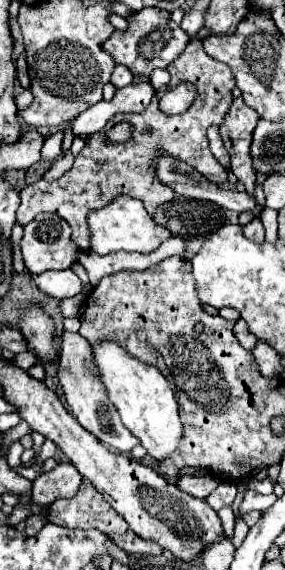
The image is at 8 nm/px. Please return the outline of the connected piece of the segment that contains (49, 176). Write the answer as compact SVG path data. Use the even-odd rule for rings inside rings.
M68 150L68 152L66 152L66 156L64 156L62 160L56 160L56 162L50 166L50 170L44 174L44 178L46 178L46 180L58 180L64 172L68 172L68 170L70 170L72 162L74 162L74 156L72 156L72 154L70 154L70 150Z

